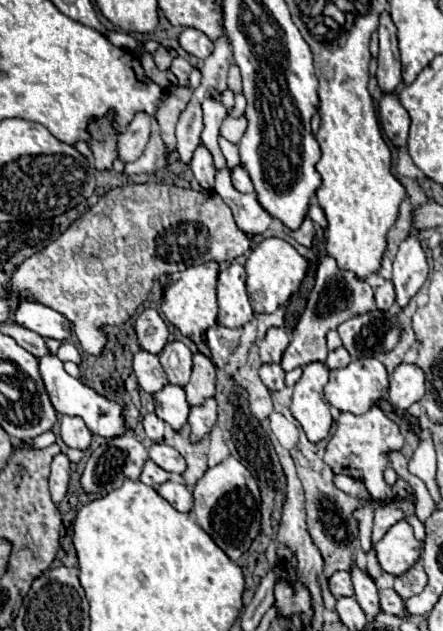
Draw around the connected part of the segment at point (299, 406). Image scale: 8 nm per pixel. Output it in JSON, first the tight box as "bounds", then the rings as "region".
{"bounds":[290,361,332,443],"region":[[[320,361],[308,363],[304,365],[302,377],[294,385],[290,411],[302,425],[306,437],[312,443],[328,437],[332,427],[330,403],[324,397],[324,385],[328,383],[328,373],[330,369],[324,363]]]}

